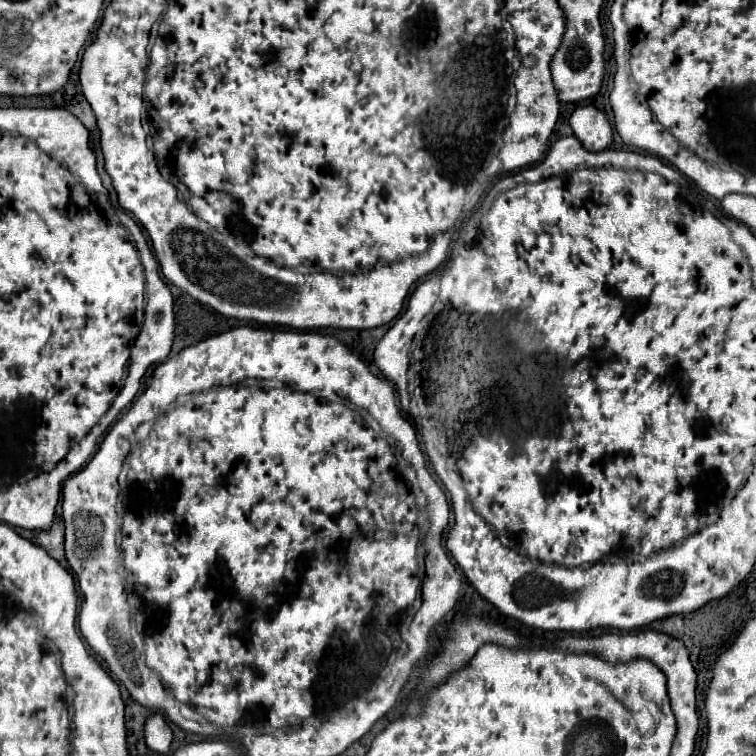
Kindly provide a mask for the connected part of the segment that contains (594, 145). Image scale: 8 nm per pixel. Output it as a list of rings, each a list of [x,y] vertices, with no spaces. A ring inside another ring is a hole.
[[[594,105],[576,107],[570,115],[570,127],[588,151],[604,151],[612,143],[612,125],[604,111]]]

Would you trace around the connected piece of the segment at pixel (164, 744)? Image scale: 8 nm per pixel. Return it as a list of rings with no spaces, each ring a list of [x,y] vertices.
[[[152,715],[146,721],[146,745],[158,755],[170,753],[172,731],[170,731],[170,727],[162,715]]]

